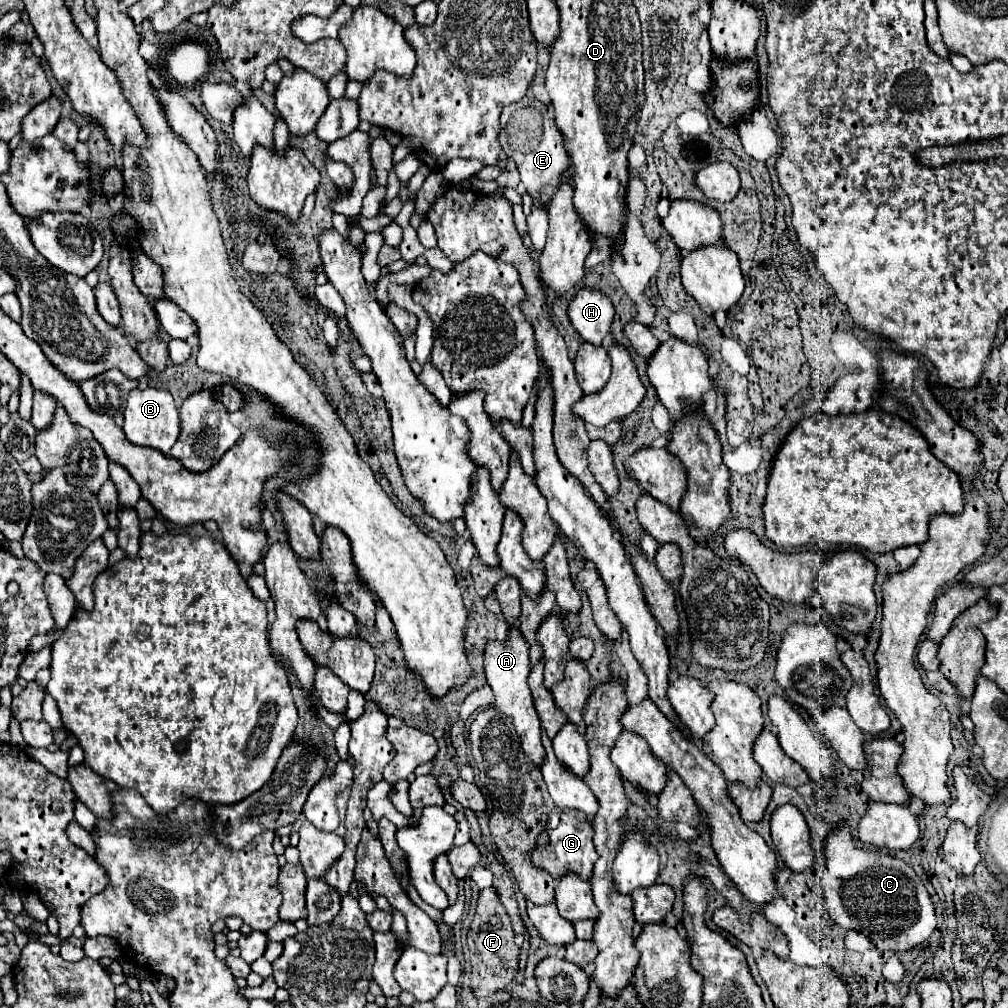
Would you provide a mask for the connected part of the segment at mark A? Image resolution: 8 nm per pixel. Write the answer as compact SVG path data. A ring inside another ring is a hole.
M512 627L506 641L488 643L484 669L486 669L486 681L496 695L496 709L502 711L502 715L506 715L508 719L512 719L514 729L520 737L524 755L532 761L532 765L542 767L544 747L540 743L540 723L538 723L538 715L534 711L534 703L532 703L532 695L530 695L530 687L528 687L528 675L530 675L528 647L530 645L526 643L526 639L522 639L522 635L518 635L518 629Z

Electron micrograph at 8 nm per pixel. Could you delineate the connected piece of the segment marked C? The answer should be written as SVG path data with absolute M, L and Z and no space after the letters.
M844 823L830 833L824 851L828 865L822 873L822 891L834 923L864 933L880 951L896 953L910 951L932 935L936 927L934 905L910 865L892 859L884 851L858 847Z

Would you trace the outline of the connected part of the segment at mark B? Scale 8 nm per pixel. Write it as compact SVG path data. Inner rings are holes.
M152 387L130 391L130 397L128 397L126 409L124 409L124 427L122 427L124 435L130 443L142 445L142 447L152 447L166 455L178 439L178 431L180 431L178 423L180 423L178 409L168 391L152 389Z

